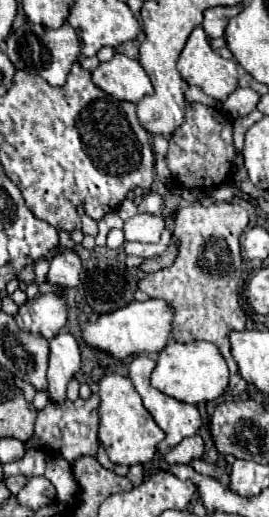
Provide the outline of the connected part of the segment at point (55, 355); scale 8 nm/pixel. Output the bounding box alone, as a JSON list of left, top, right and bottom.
[49,331,79,401]

